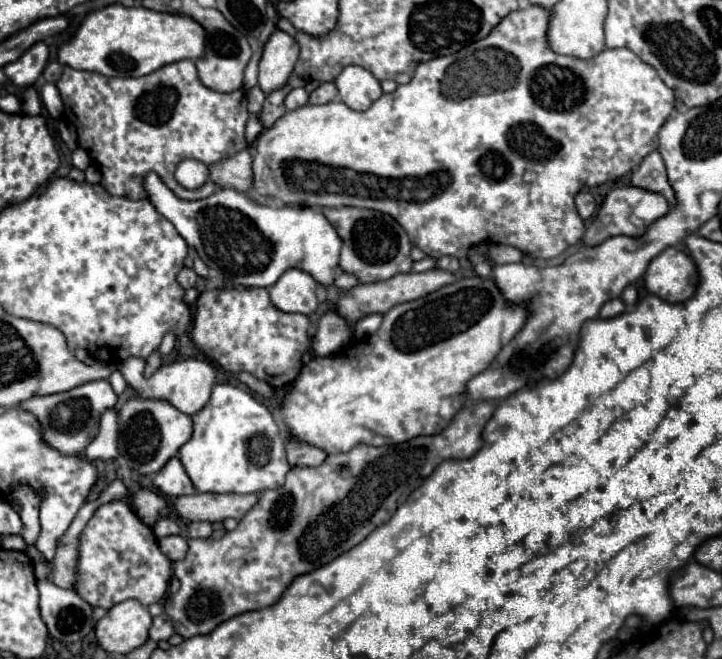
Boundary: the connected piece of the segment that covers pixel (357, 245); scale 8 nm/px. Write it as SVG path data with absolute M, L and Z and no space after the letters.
M323 208L323 214L343 240L339 262L343 272L355 274L361 282L379 282L411 270L411 242L407 238L407 232L391 216L361 208Z

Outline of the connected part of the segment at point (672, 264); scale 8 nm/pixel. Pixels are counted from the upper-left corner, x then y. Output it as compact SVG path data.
M667 248L655 256L645 272L645 288L669 304L691 298L695 286L697 268L693 260L677 248Z

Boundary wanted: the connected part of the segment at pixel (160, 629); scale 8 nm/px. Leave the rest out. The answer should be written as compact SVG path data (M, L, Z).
M165 612L153 618L153 626L149 628L149 638L151 638L151 640L155 640L155 642L159 642L159 640L169 640L173 634L175 634L173 622L169 620L169 616L167 616Z

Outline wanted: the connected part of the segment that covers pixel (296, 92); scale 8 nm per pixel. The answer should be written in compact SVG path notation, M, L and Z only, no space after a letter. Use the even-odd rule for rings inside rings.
M293 88L293 90L287 94L287 98L285 98L285 108L287 108L287 110L295 110L295 108L307 104L307 100L309 100L309 94L307 94L305 88Z

